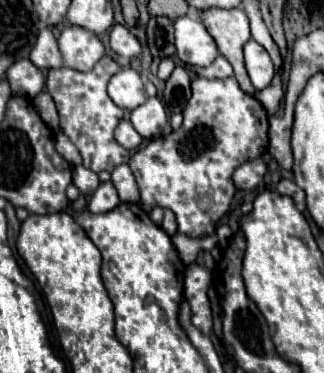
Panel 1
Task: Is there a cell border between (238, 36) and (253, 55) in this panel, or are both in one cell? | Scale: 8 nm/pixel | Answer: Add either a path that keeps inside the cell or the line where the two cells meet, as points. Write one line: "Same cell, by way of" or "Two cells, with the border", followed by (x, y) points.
Two cells, with the border (253, 38), (250, 39), (250, 41), (248, 41), (246, 45), (244, 45), (244, 61), (248, 75), (252, 80), (252, 85), (254, 85), (257, 92)

